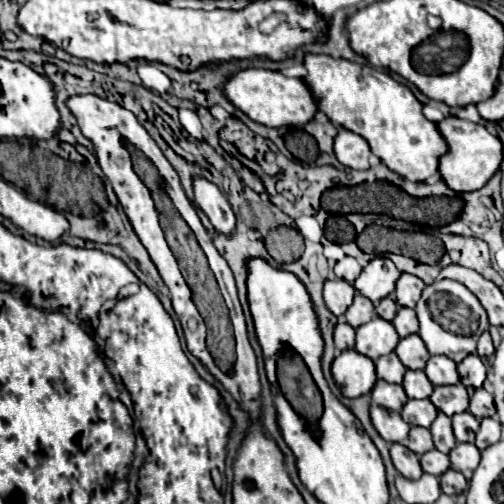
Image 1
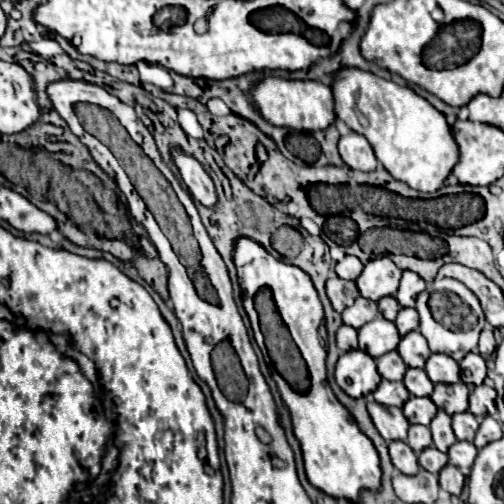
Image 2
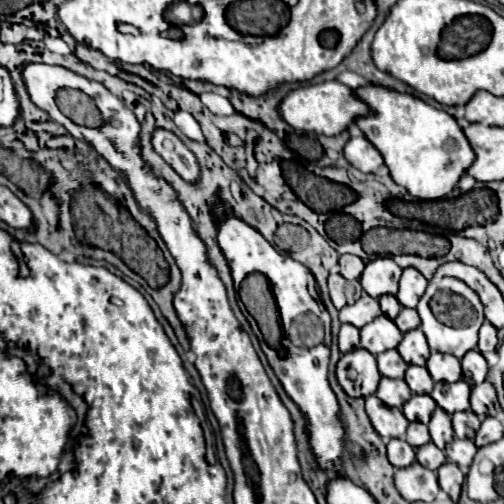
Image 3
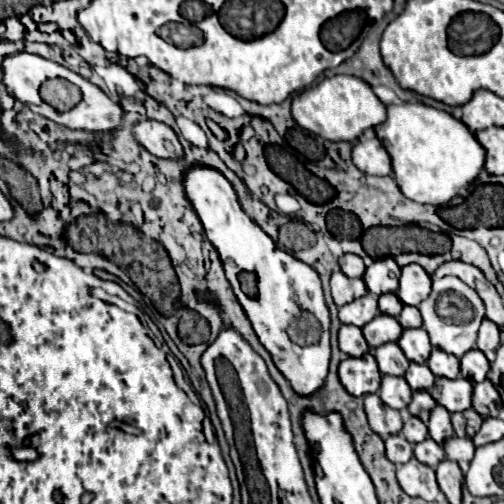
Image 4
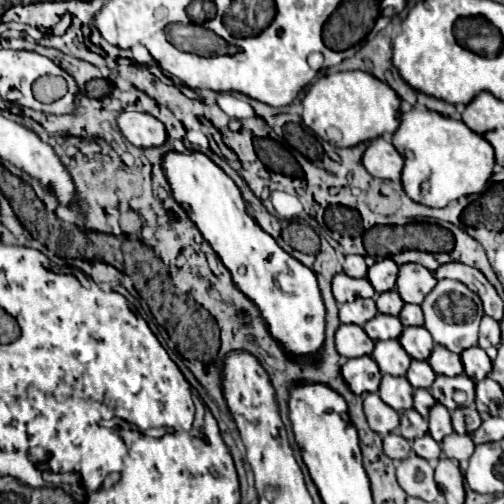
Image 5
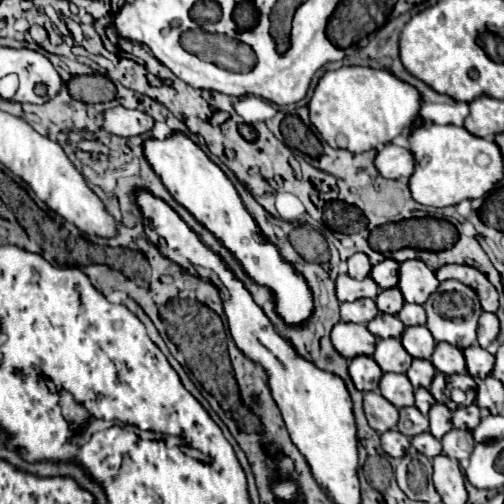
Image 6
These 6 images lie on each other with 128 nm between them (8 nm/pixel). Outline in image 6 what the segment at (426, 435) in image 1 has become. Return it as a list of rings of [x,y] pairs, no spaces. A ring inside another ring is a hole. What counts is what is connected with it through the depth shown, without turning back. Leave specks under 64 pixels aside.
[[[416,406],[400,408],[398,430],[404,432],[404,436],[414,438],[416,434],[422,434],[422,432],[428,430],[428,418],[424,414],[420,414],[420,410]]]

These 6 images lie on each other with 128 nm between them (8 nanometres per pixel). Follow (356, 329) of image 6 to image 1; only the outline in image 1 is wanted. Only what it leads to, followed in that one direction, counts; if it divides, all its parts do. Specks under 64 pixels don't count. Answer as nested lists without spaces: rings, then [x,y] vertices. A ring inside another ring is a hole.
[[[340,320],[336,324],[336,328],[334,328],[334,344],[336,344],[336,348],[338,350],[354,348],[354,334],[356,334],[356,330],[348,322]]]

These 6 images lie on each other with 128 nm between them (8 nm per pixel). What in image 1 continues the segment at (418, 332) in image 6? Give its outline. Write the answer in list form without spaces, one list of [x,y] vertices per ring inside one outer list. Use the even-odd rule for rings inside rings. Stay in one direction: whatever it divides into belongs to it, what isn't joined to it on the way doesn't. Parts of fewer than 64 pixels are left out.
[[[418,334],[402,338],[394,352],[408,370],[422,370],[430,358],[430,354]]]

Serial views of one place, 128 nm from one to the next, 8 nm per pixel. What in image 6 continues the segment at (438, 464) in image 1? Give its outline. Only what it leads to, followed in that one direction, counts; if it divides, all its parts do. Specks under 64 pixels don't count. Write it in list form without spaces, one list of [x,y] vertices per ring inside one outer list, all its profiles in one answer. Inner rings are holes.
[[[422,432],[422,434],[414,436],[414,438],[412,438],[412,446],[414,446],[420,454],[428,456],[430,460],[432,460],[434,456],[442,454],[442,444],[440,444],[440,440],[436,440],[430,432]]]

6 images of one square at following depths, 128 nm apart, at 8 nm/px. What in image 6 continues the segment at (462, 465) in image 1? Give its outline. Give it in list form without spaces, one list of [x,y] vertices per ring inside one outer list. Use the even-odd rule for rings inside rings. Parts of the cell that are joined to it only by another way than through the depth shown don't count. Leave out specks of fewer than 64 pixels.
[[[450,430],[442,440],[442,452],[450,458],[456,458],[458,462],[468,460],[472,450],[474,450],[474,436],[472,432],[460,432],[460,430]]]

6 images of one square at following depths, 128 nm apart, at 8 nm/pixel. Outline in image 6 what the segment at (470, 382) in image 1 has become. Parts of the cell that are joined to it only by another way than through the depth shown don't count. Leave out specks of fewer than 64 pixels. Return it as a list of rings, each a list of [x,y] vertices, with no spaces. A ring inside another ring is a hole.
[[[478,344],[466,348],[464,350],[464,358],[466,358],[468,374],[474,376],[474,378],[484,378],[494,368],[494,356],[488,354],[484,348],[480,348]]]

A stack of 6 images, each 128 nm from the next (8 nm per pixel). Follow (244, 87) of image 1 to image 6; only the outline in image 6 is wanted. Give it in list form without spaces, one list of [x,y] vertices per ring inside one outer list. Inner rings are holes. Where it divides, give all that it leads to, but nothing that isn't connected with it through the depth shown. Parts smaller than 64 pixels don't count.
[[[342,66],[326,72],[308,104],[310,122],[320,132],[320,138],[332,148],[350,152],[366,152],[380,144],[388,144],[394,136],[410,126],[420,110],[420,94],[410,84],[396,80],[390,72],[364,66]]]

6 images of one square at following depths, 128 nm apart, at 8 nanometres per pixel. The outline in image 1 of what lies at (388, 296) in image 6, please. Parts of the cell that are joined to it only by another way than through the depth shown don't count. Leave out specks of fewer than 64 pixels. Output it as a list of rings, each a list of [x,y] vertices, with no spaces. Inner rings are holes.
[[[384,298],[376,308],[378,316],[384,318],[384,320],[392,320],[396,316],[396,310],[398,310],[398,304],[392,298]]]

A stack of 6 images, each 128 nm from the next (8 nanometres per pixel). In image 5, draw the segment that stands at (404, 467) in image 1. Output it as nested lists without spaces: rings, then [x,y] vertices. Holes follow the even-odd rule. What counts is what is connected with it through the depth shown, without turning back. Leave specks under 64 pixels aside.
[[[390,432],[384,438],[384,454],[392,460],[404,460],[410,454],[410,442],[402,438],[398,432]]]

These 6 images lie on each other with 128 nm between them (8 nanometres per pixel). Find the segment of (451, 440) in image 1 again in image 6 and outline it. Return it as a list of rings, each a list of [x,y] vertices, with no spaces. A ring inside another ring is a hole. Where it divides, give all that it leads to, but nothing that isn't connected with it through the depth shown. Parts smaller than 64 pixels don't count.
[[[434,404],[430,408],[430,434],[436,436],[438,440],[450,432],[454,426],[452,426],[452,412],[448,408],[444,408],[444,404]]]

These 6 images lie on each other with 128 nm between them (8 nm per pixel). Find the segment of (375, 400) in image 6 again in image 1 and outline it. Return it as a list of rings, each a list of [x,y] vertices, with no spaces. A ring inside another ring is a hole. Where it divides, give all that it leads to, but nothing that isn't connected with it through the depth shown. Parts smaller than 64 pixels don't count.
[[[372,402],[372,406],[370,406],[370,418],[372,418],[372,424],[374,424],[374,428],[378,430],[378,434],[380,434],[388,444],[404,442],[404,440],[408,438],[410,424],[406,424],[406,422],[402,420],[400,412],[392,412],[392,410],[380,408],[378,404]]]

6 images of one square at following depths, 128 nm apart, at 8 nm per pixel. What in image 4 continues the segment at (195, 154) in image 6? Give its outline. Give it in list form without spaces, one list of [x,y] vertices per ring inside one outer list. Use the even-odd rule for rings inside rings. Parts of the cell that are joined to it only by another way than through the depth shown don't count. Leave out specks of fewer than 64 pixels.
[[[194,166],[186,172],[184,186],[186,186],[186,196],[192,204],[192,208],[196,210],[196,214],[198,214],[204,230],[206,230],[208,240],[218,250],[220,260],[222,260],[224,270],[226,270],[226,278],[232,284],[233,292],[262,346],[268,350],[276,368],[284,374],[284,378],[290,382],[292,390],[298,396],[314,396],[324,386],[324,380],[328,374],[328,362],[330,362],[330,332],[328,332],[330,330],[330,316],[328,316],[328,308],[324,302],[322,284],[320,284],[318,274],[308,264],[304,264],[298,258],[294,258],[292,254],[280,250],[274,244],[274,240],[256,222],[252,222],[244,214],[244,210],[238,204],[238,198],[236,198],[232,184],[220,172],[216,172],[212,168],[204,168],[204,166]],[[242,270],[258,274],[258,292],[260,292],[258,298],[248,297],[240,288],[238,274]]]

